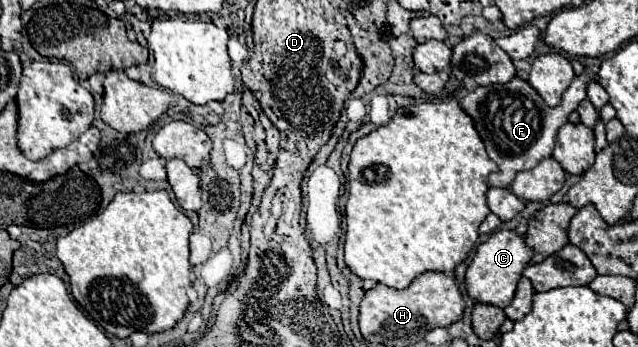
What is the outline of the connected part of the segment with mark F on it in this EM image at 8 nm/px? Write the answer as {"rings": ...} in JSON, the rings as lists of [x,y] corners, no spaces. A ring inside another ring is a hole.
{"rings":[[[584,72],[582,76],[576,76],[570,84],[570,88],[564,92],[560,106],[550,108],[540,94],[520,78],[512,78],[506,84],[496,84],[496,86],[478,86],[476,90],[468,92],[462,100],[460,106],[462,110],[472,118],[488,156],[496,166],[500,168],[500,174],[492,174],[488,178],[490,186],[500,186],[508,188],[516,174],[522,170],[534,168],[540,160],[550,158],[554,144],[556,144],[556,134],[558,128],[568,122],[568,114],[578,108],[578,104],[586,98],[586,86],[590,80],[596,80],[596,76]],[[490,120],[494,126],[494,138],[490,138]]]}

